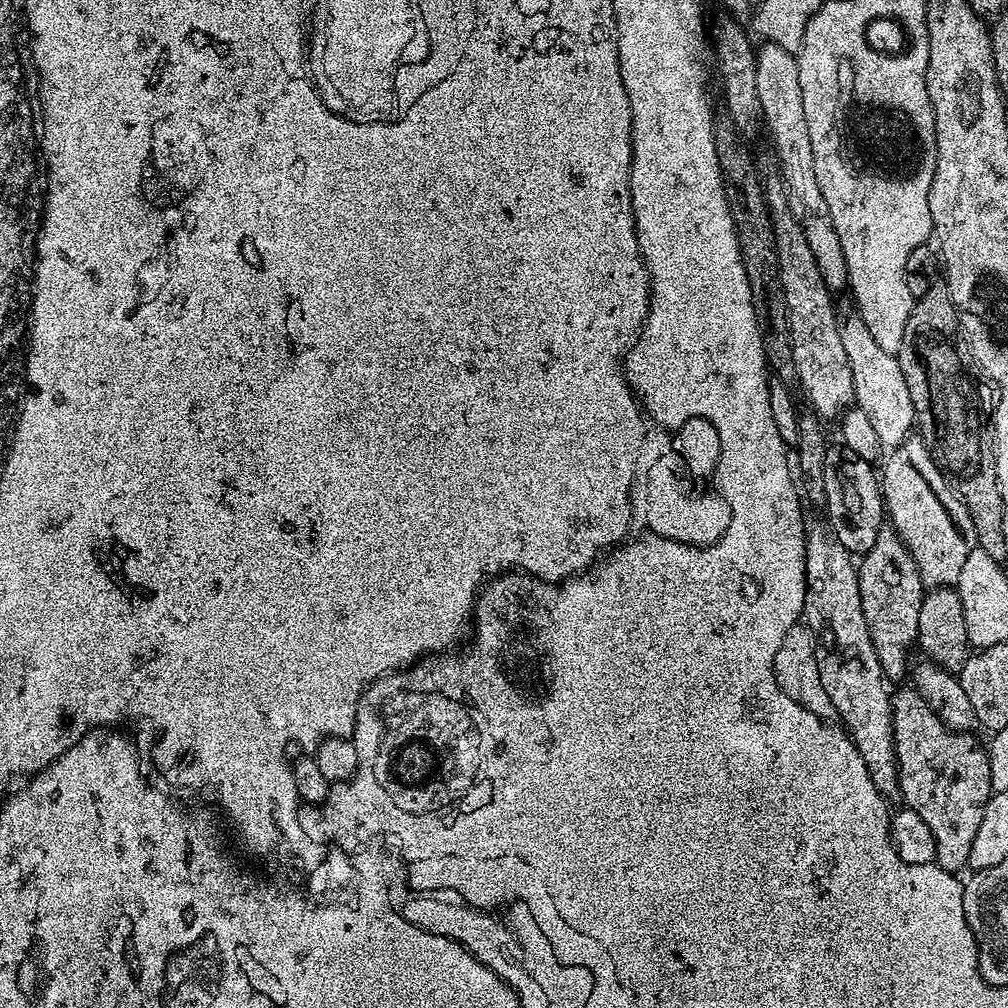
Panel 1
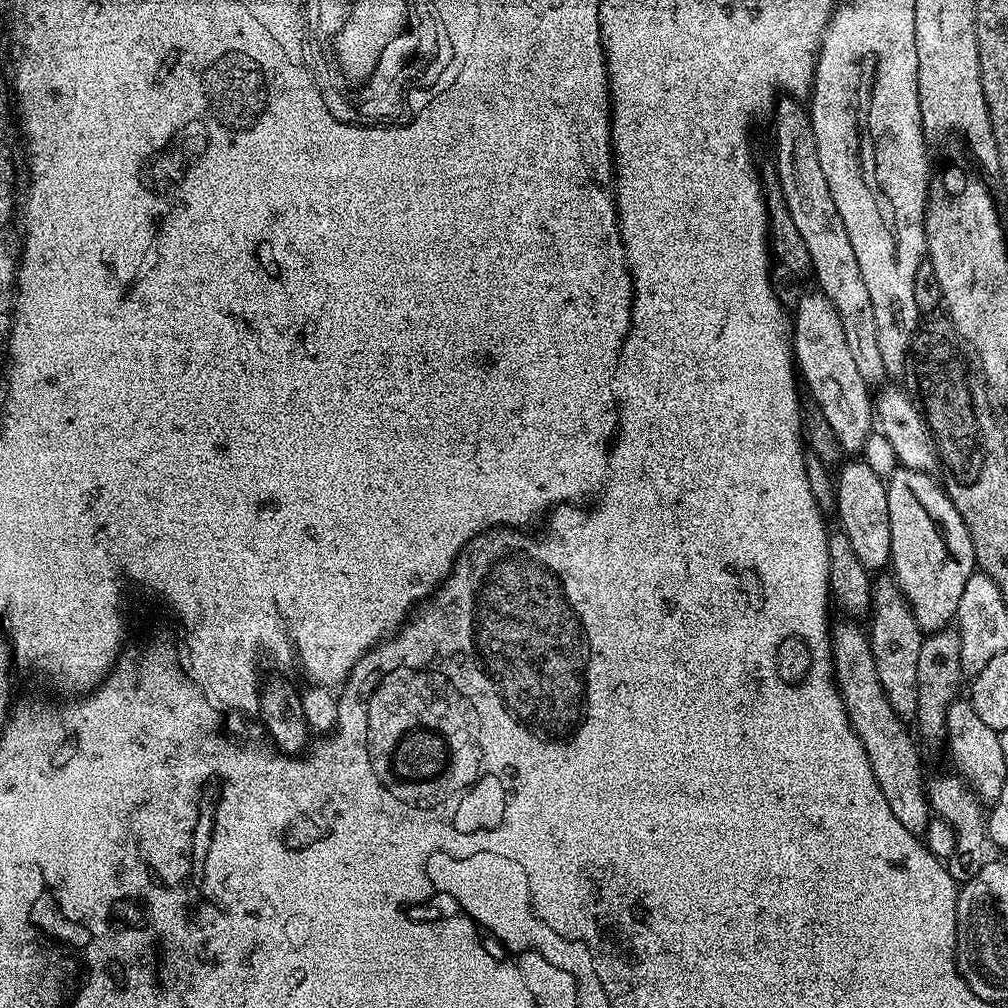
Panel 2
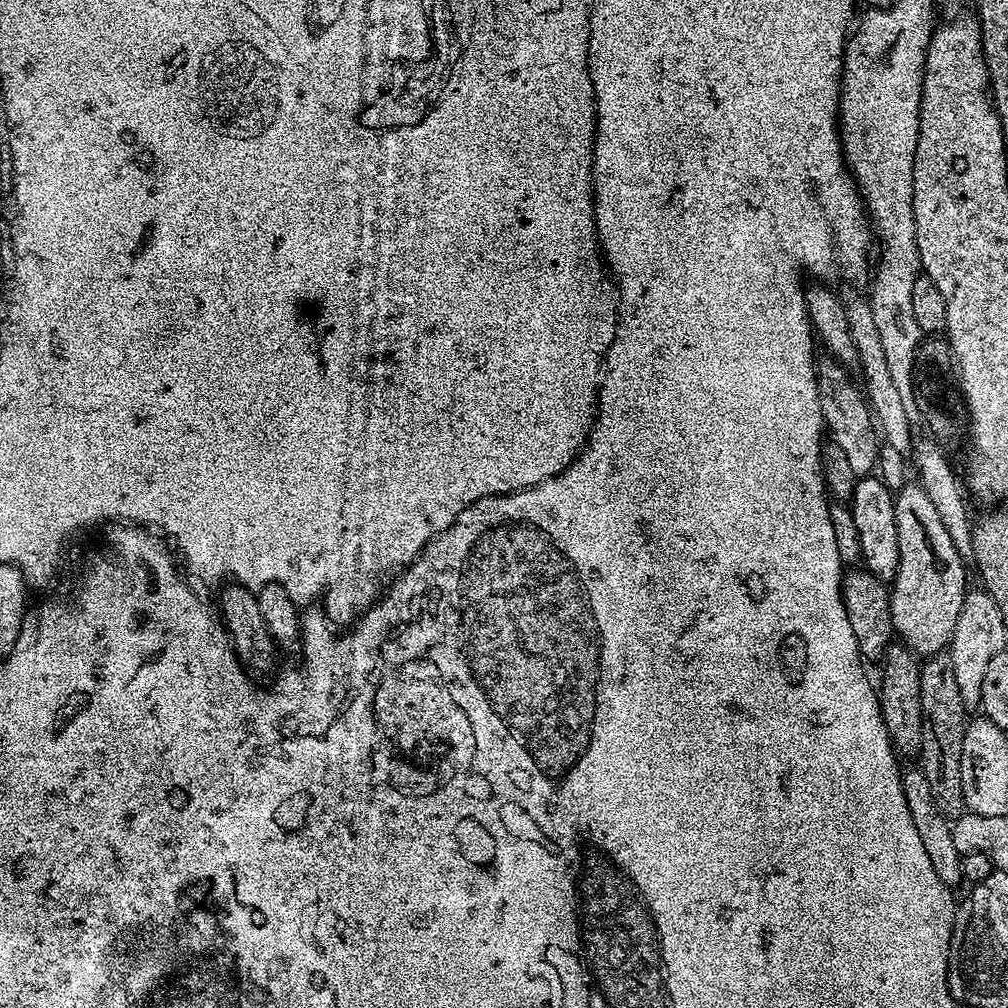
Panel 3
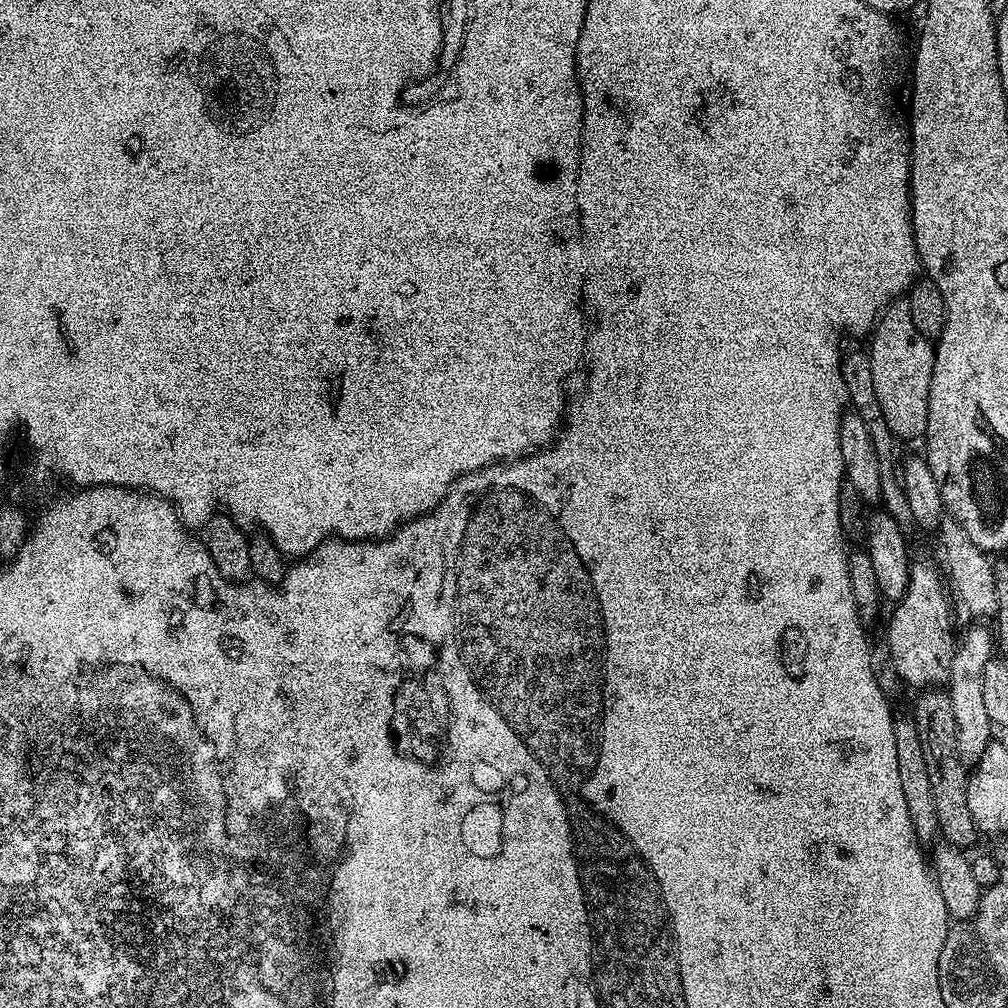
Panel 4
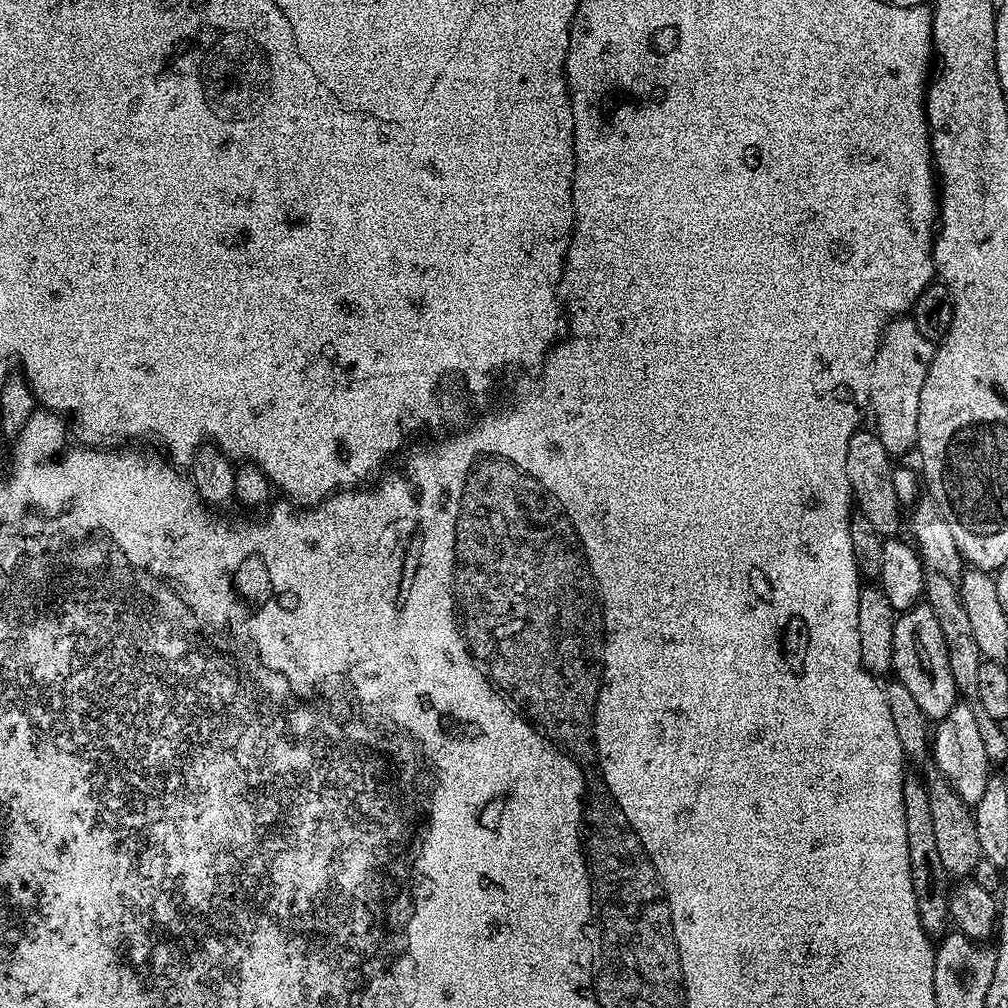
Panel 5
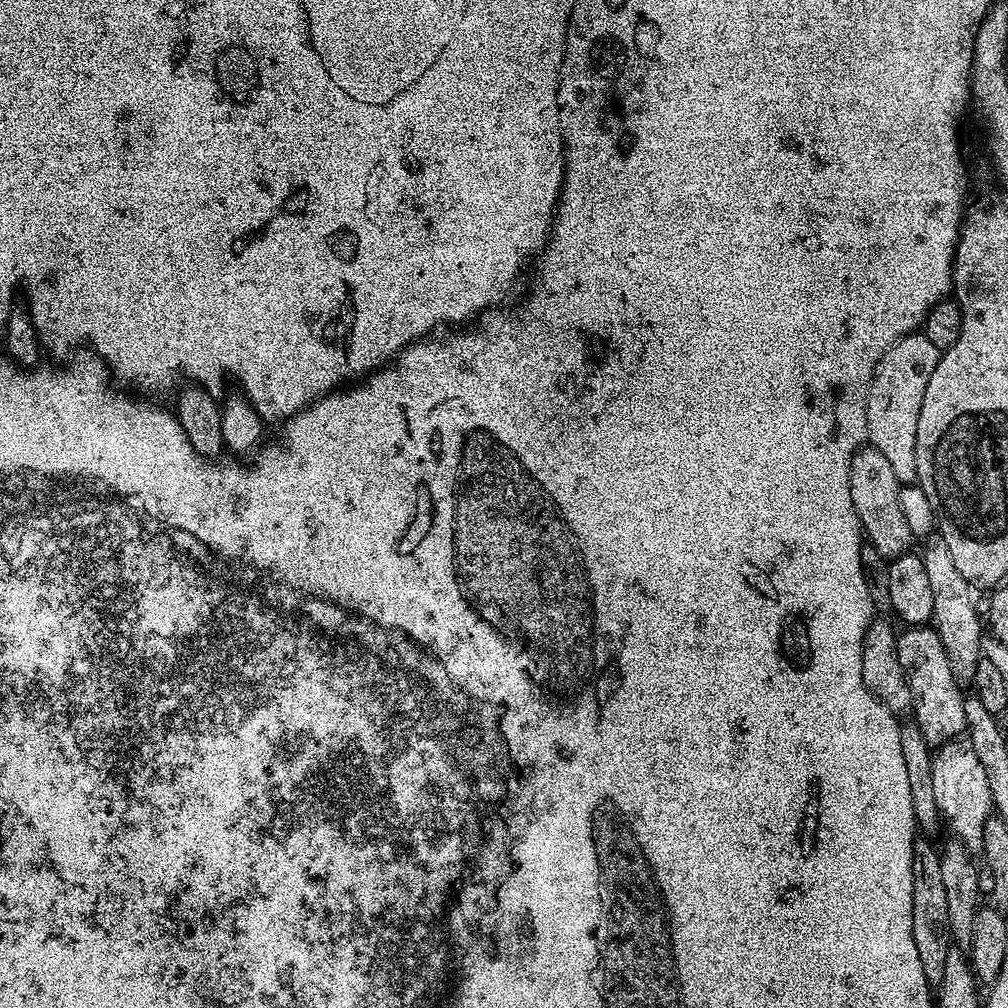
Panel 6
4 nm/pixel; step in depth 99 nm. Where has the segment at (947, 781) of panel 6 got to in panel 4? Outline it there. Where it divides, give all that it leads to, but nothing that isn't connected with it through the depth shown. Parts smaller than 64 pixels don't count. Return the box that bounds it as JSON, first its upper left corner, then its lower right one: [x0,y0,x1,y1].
[946,622,994,762]

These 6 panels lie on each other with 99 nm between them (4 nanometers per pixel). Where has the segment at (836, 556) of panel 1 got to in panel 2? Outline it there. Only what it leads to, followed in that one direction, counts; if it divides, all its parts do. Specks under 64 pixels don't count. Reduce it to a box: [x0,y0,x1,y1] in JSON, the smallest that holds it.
[830,623,934,834]

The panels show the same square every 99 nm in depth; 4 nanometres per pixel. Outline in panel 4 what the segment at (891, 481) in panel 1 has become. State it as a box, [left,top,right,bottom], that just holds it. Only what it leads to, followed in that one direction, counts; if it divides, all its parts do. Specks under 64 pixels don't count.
[886,559,958,690]

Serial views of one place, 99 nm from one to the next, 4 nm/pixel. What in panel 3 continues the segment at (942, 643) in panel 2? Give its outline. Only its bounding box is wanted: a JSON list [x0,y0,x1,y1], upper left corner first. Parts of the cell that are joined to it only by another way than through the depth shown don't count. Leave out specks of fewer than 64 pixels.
[918,655,966,818]

